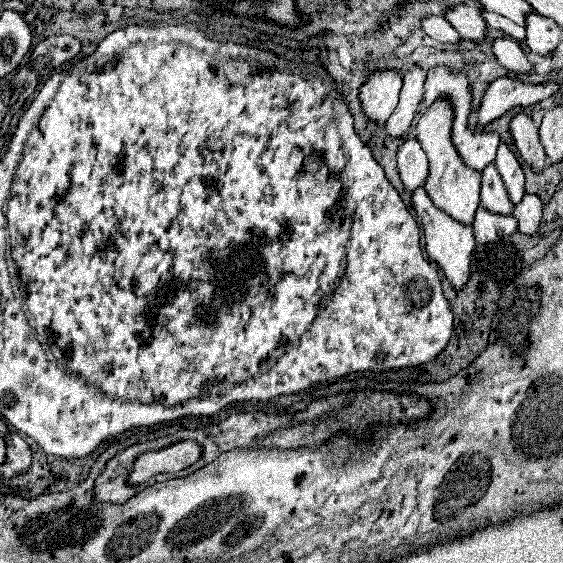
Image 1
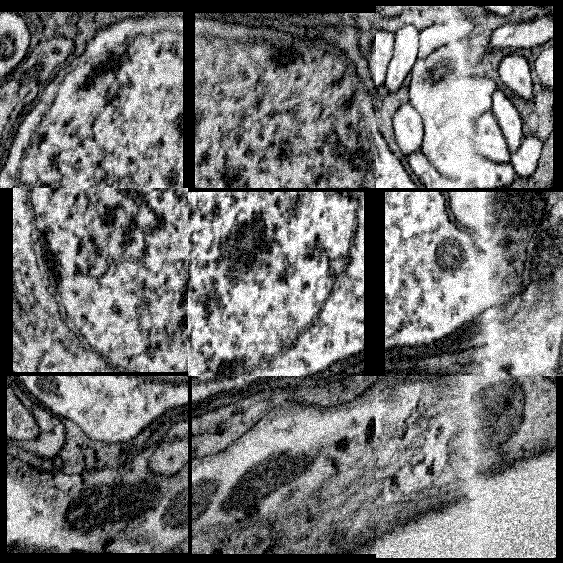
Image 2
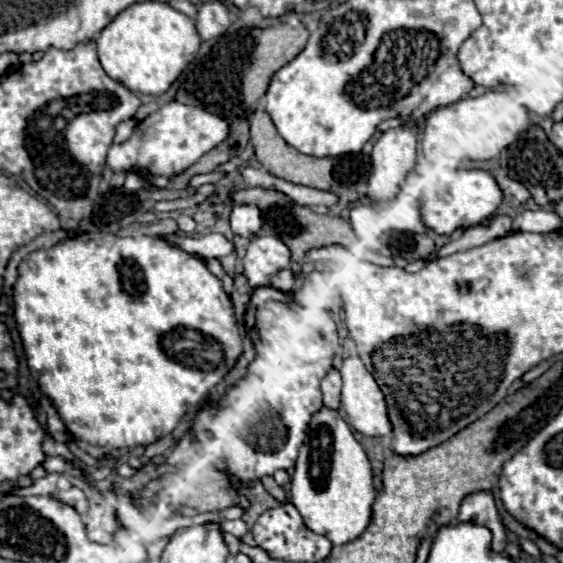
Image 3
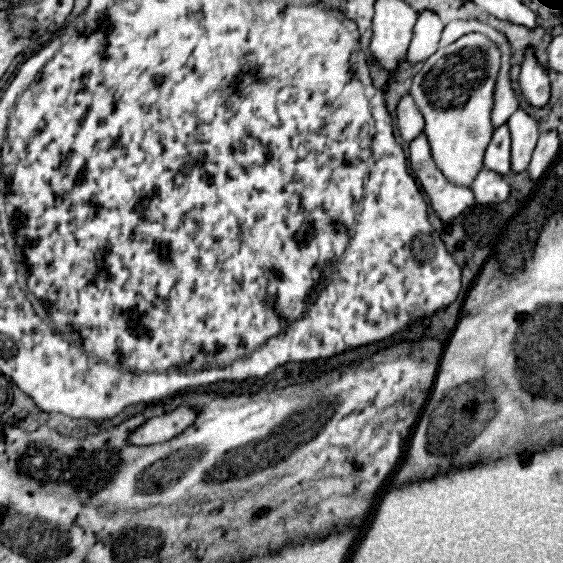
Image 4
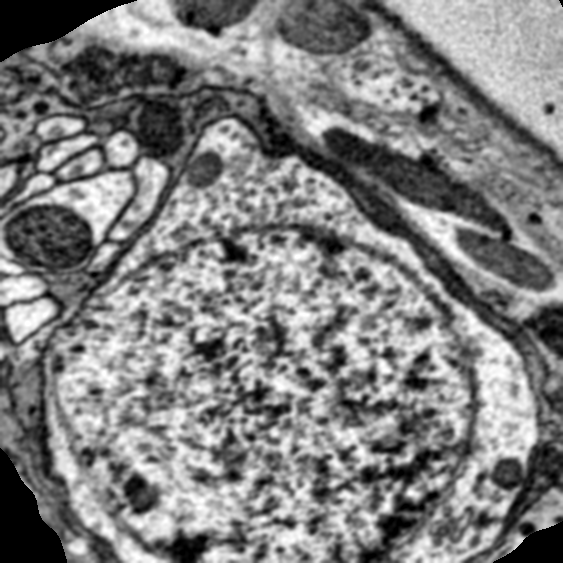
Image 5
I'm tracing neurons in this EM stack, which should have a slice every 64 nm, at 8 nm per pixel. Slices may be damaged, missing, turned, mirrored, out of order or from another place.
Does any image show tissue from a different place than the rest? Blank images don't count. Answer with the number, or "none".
3

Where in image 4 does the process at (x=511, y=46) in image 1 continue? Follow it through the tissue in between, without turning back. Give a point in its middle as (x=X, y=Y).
(x=500, y=3)

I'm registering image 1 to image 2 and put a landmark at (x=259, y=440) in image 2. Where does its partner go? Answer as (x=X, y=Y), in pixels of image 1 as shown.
(x=219, y=469)

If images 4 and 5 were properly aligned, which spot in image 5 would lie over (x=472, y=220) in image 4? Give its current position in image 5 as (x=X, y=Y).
(x=161, y=139)

